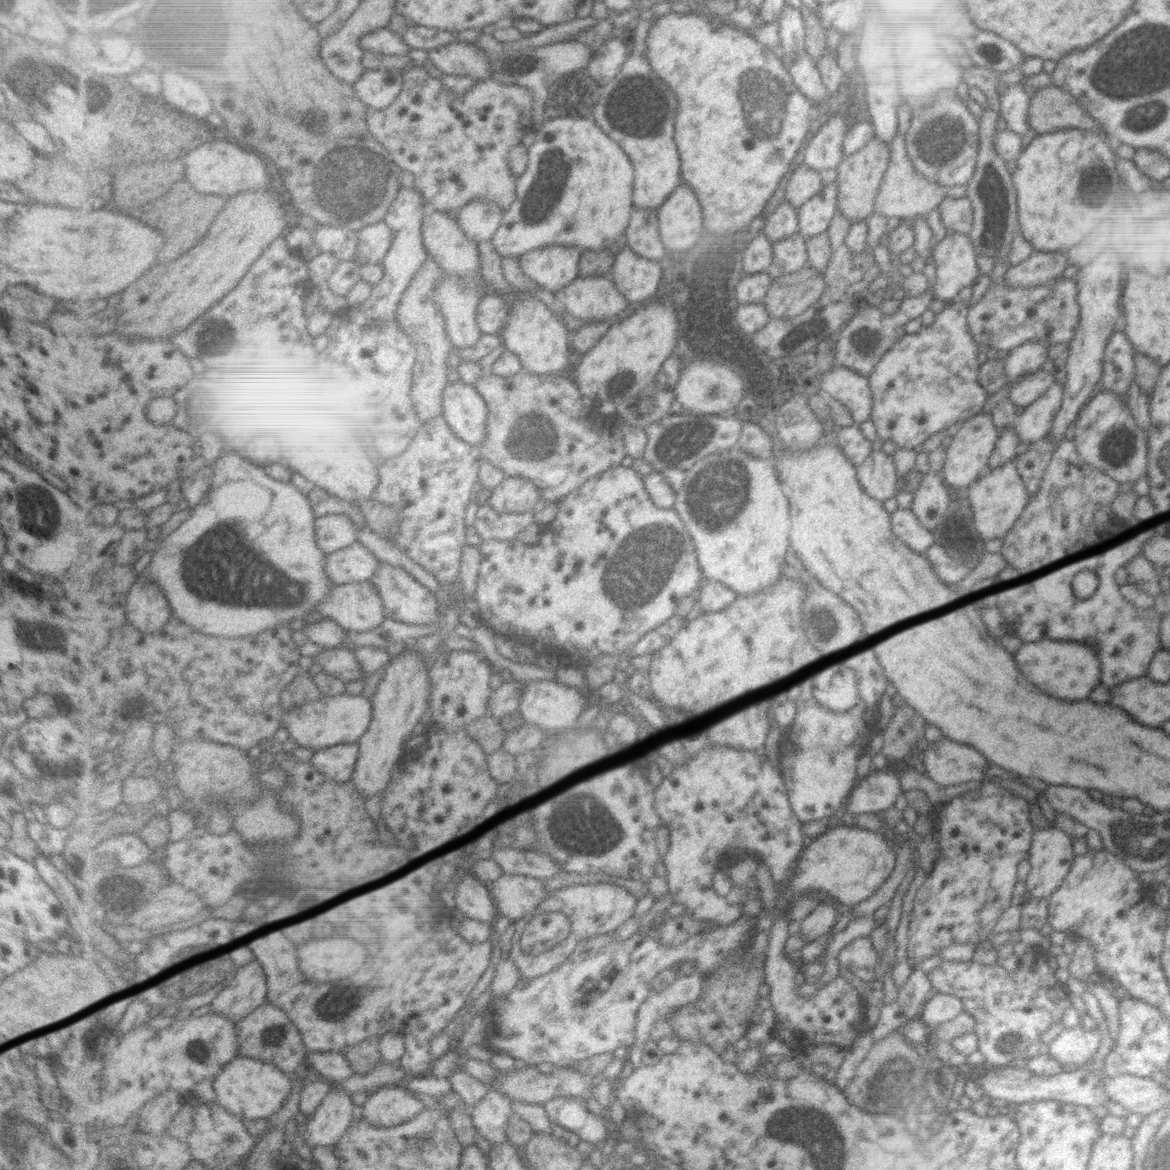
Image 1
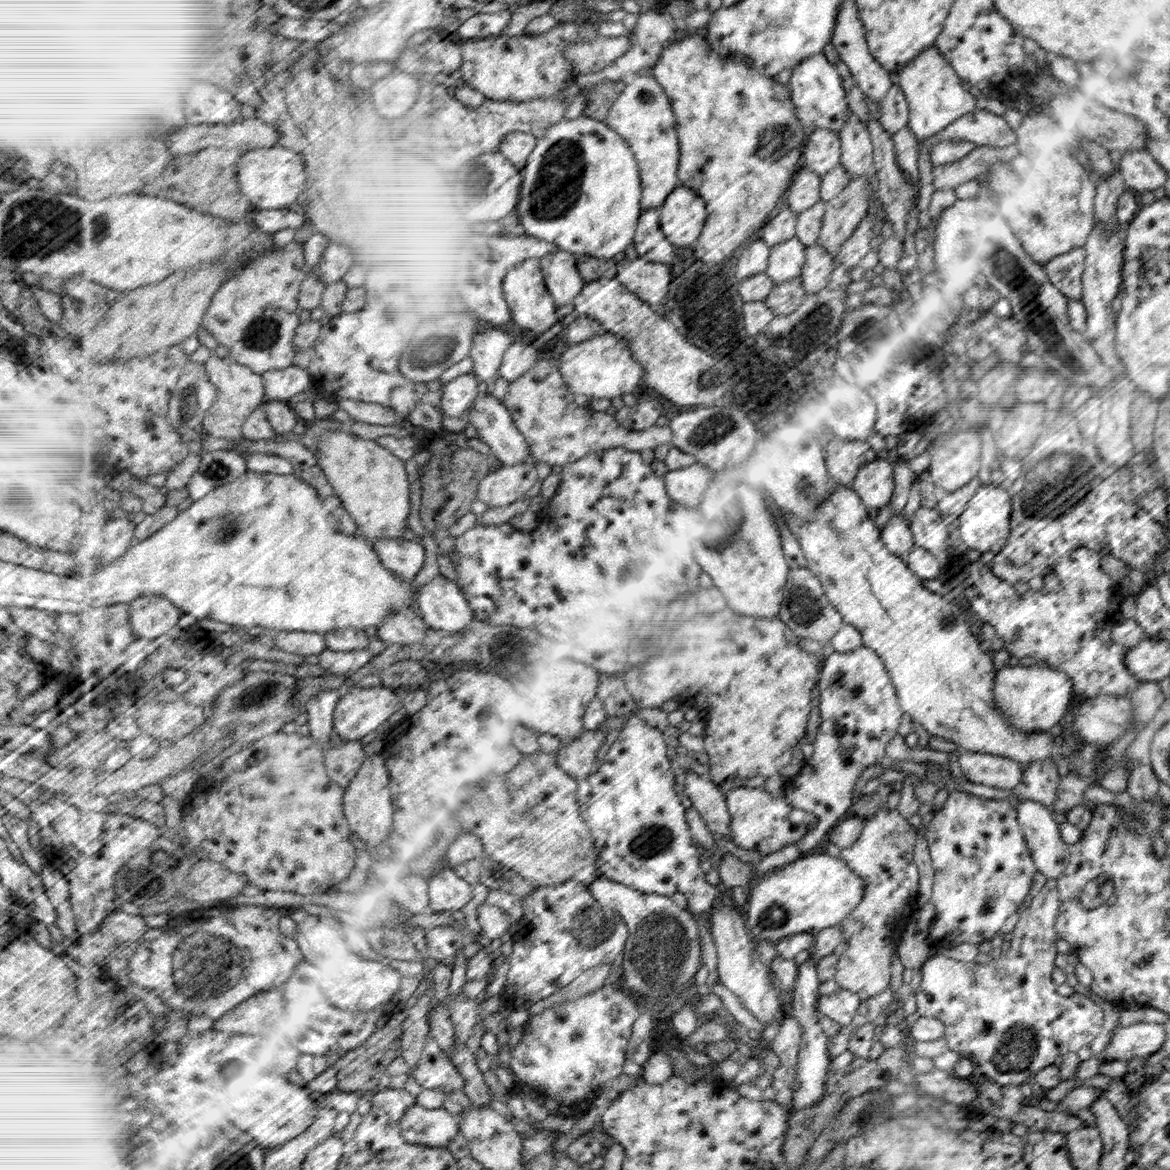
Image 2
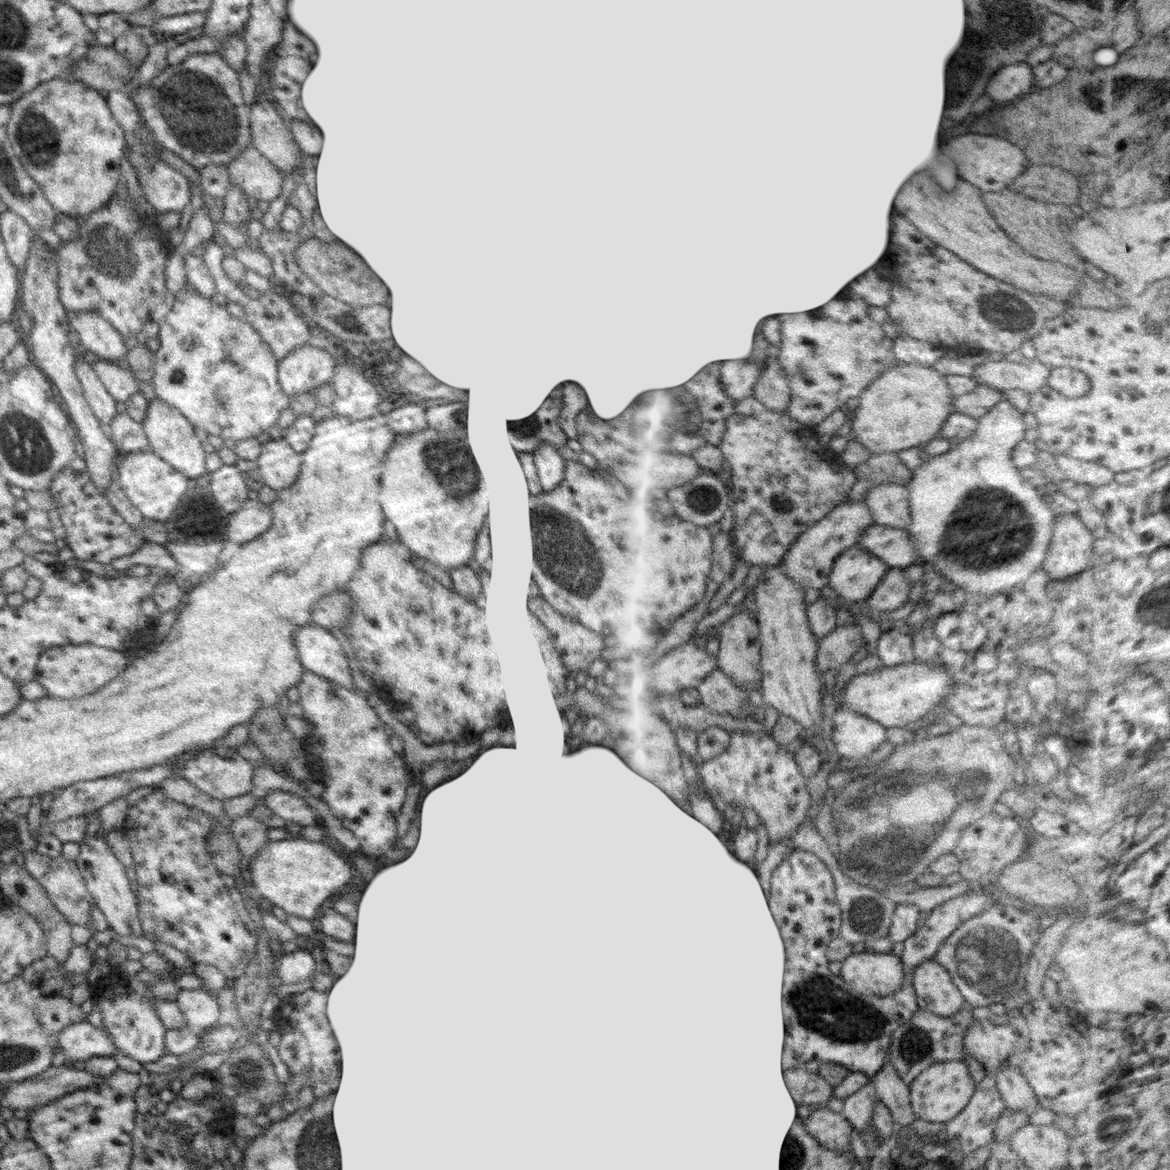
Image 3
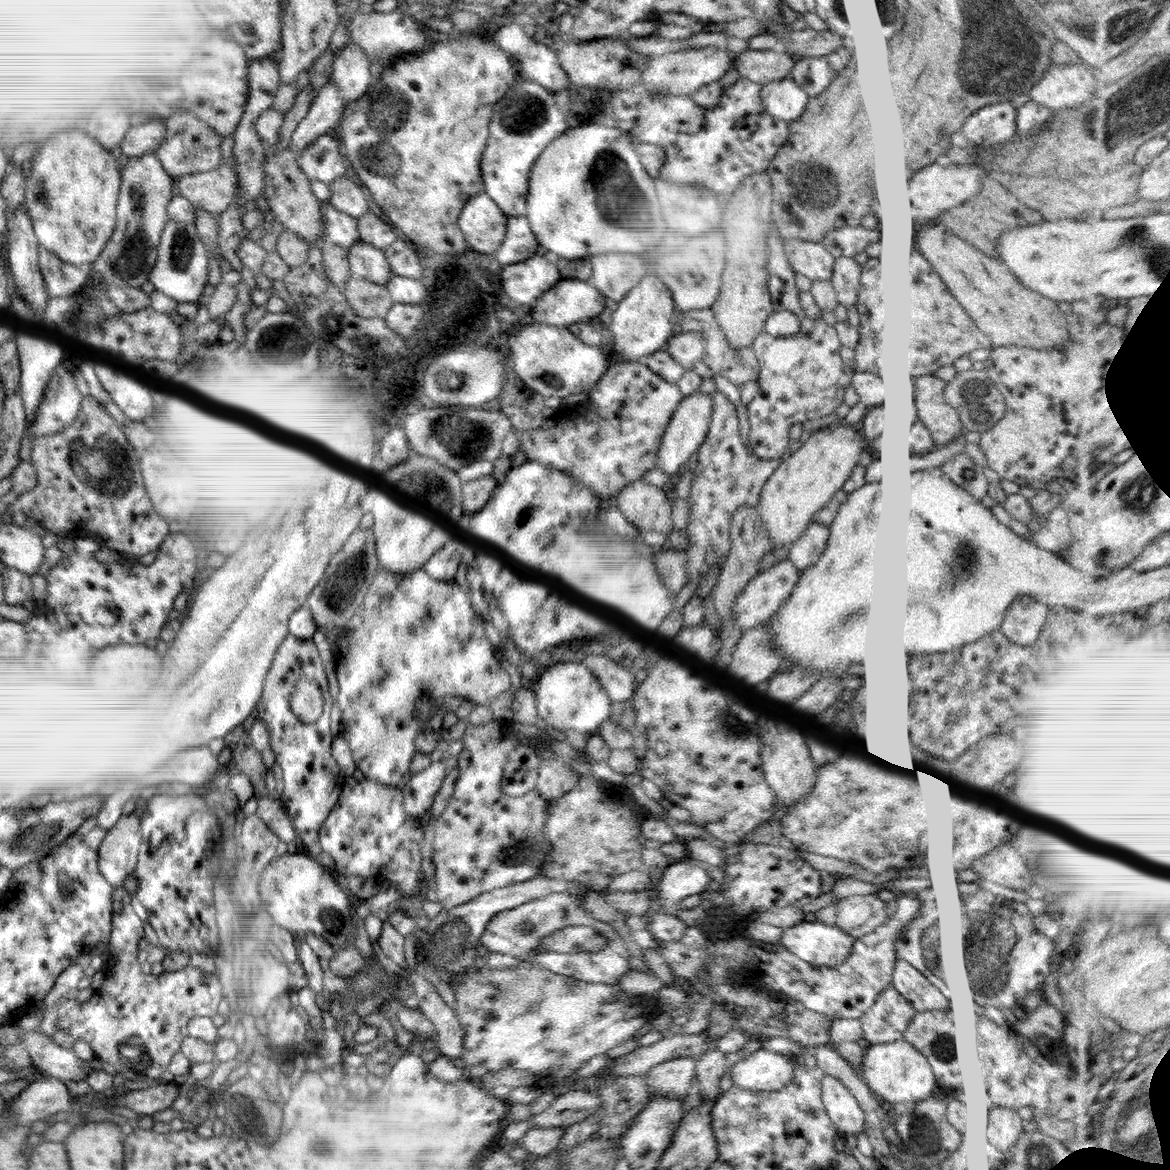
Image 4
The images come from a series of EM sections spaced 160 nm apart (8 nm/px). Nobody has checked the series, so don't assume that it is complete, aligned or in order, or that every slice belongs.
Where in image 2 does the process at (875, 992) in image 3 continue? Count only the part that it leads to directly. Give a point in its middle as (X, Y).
(349, 983)

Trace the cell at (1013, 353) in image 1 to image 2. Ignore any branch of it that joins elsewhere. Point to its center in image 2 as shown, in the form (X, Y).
(996, 382)

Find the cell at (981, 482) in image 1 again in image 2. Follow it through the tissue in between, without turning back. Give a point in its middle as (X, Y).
(984, 524)

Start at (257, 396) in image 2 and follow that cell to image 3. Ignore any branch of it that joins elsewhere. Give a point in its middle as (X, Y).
(977, 403)

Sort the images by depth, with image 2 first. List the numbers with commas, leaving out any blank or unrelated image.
2, 4, 1, 3

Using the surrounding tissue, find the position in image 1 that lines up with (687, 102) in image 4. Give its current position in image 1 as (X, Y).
(481, 102)

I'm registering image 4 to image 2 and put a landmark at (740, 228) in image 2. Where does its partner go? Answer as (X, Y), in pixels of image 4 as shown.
(420, 240)

